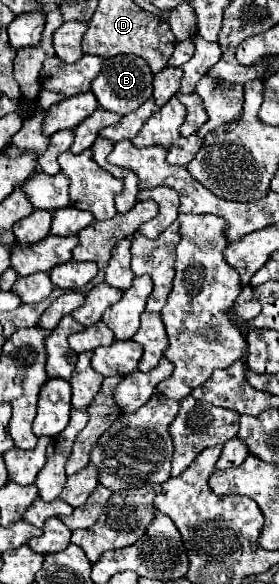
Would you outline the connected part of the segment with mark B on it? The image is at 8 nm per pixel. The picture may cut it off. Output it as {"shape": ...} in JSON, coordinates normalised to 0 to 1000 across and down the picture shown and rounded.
{"shape":[[[412,94],[369,104],[362,125],[326,139],[326,156],[341,159],[355,180],[384,190],[412,190],[427,197],[455,197],[462,190],[491,187],[520,170],[548,159],[548,125],[534,122],[527,108],[491,94]]]}

